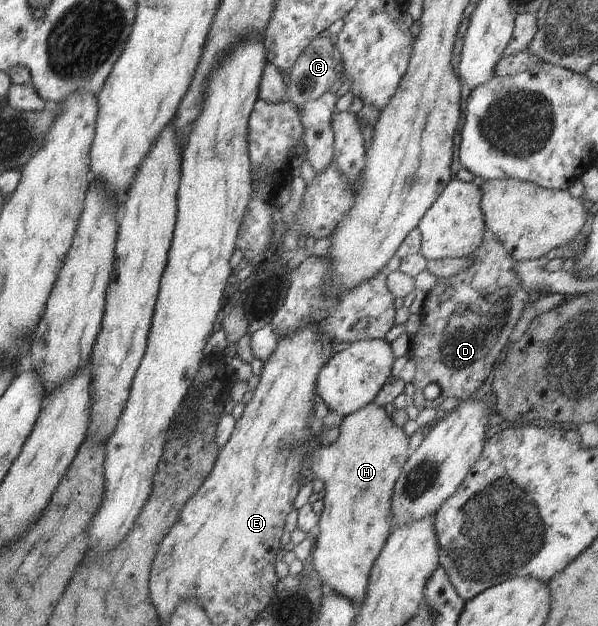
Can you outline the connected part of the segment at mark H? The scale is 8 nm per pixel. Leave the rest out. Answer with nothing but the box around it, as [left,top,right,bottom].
[309,402,410,606]

